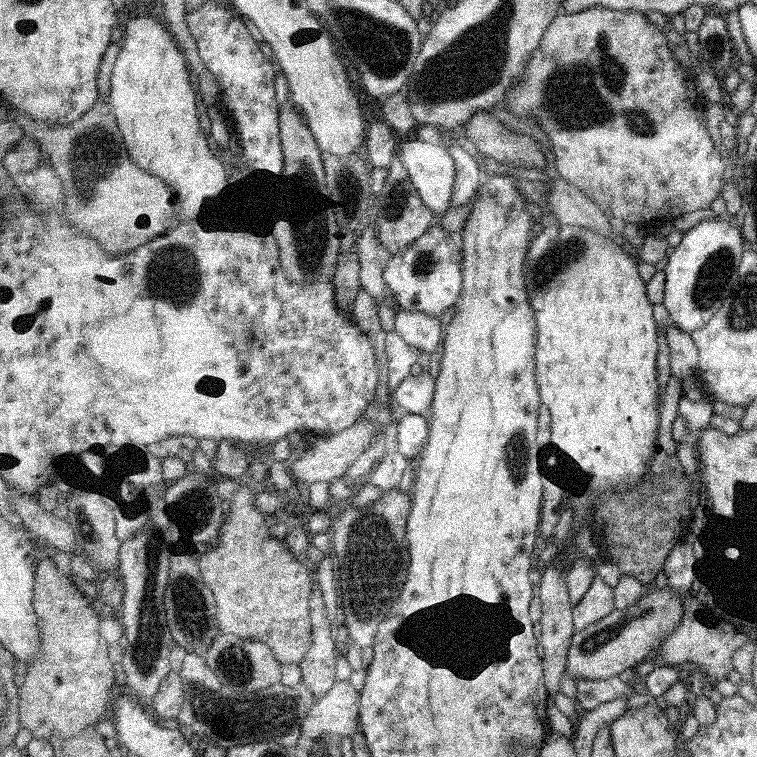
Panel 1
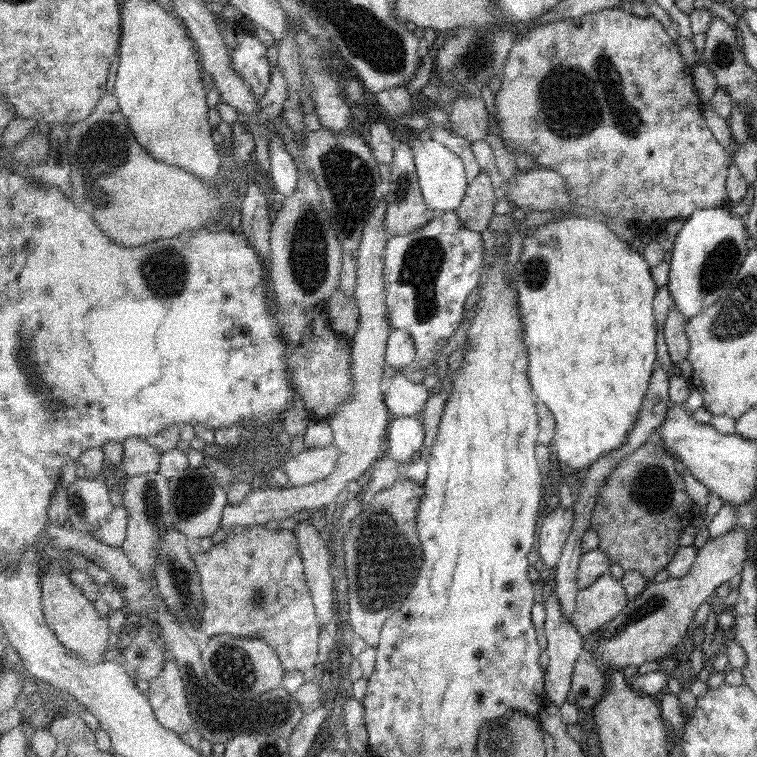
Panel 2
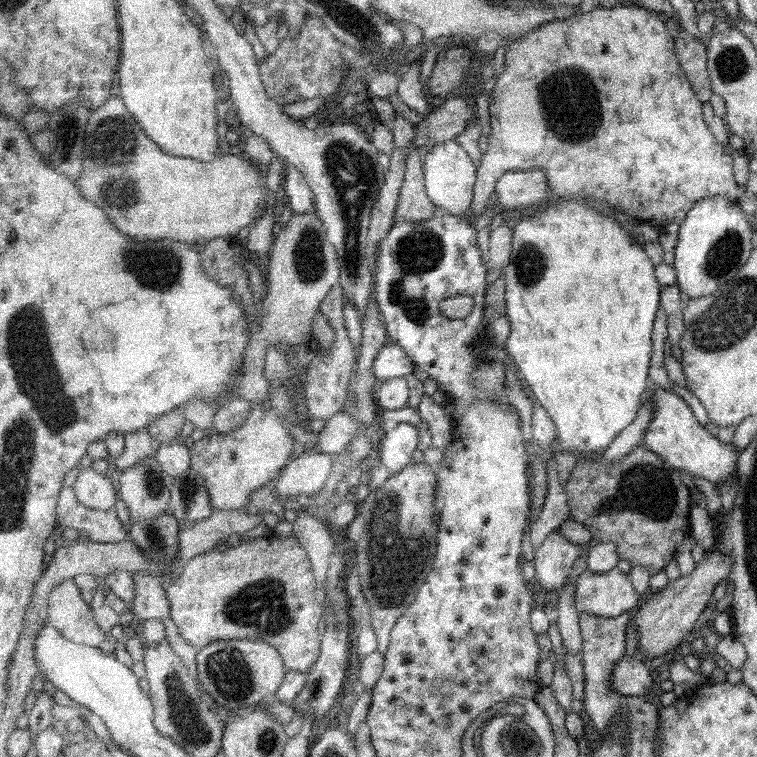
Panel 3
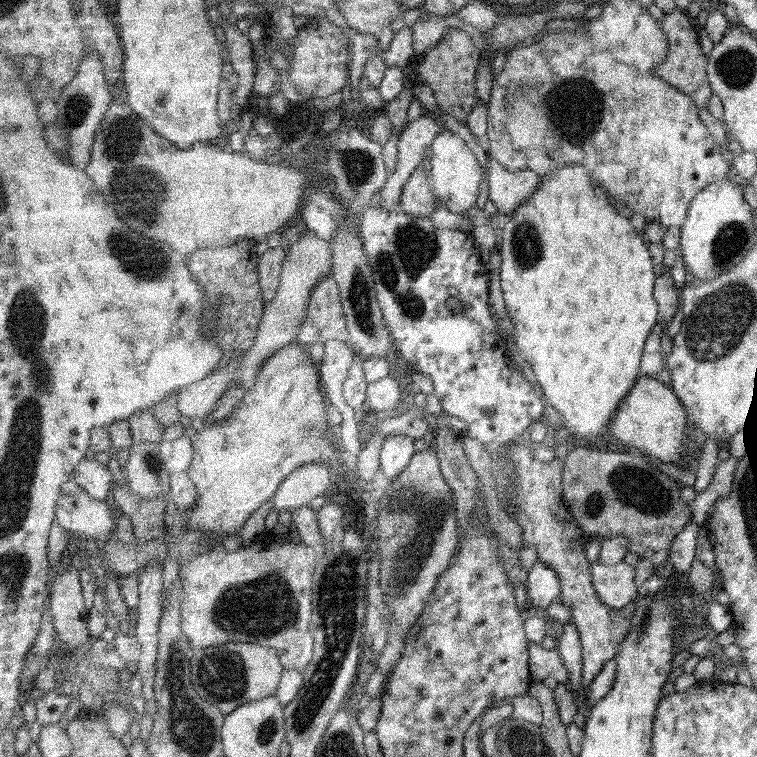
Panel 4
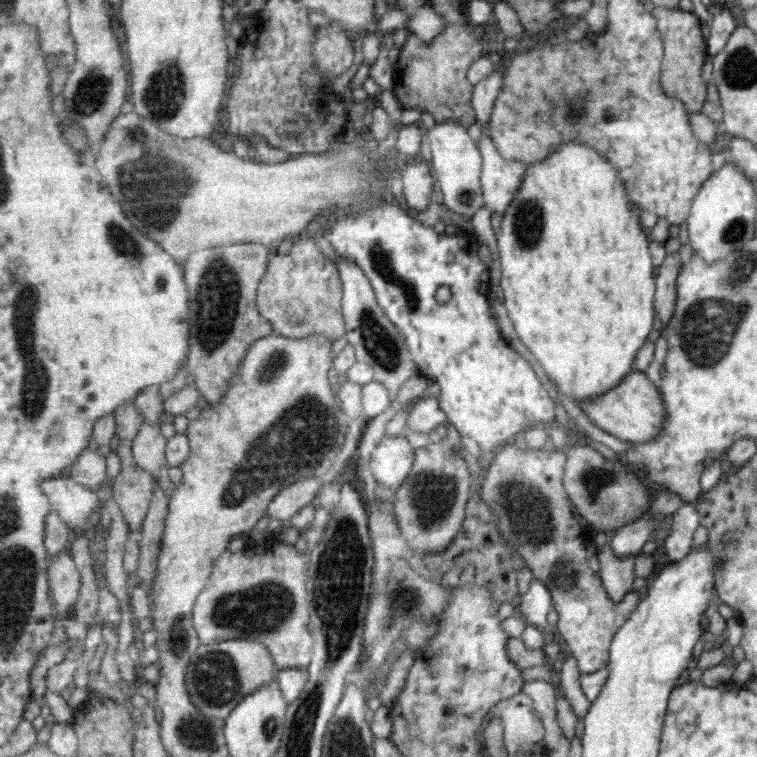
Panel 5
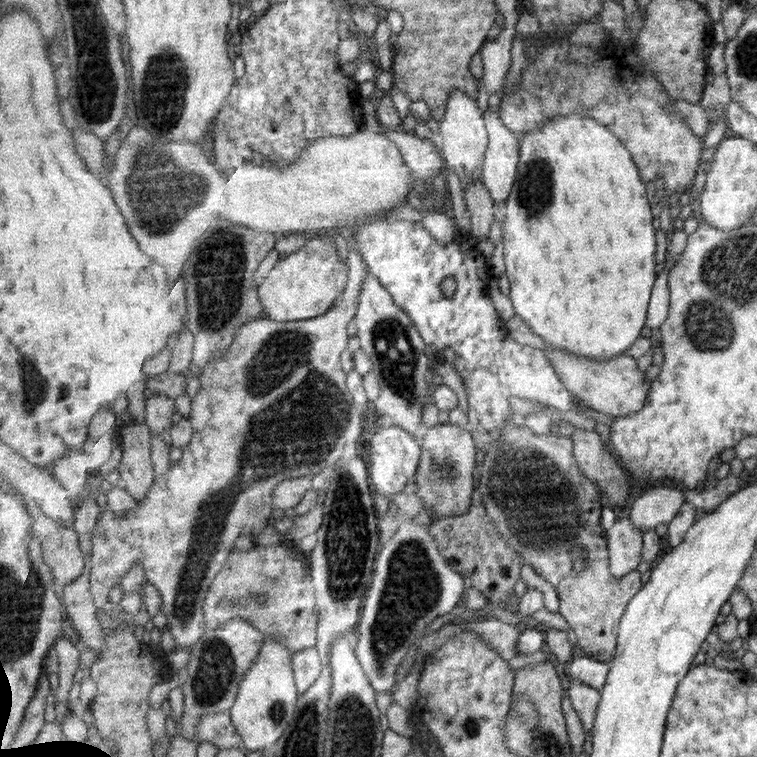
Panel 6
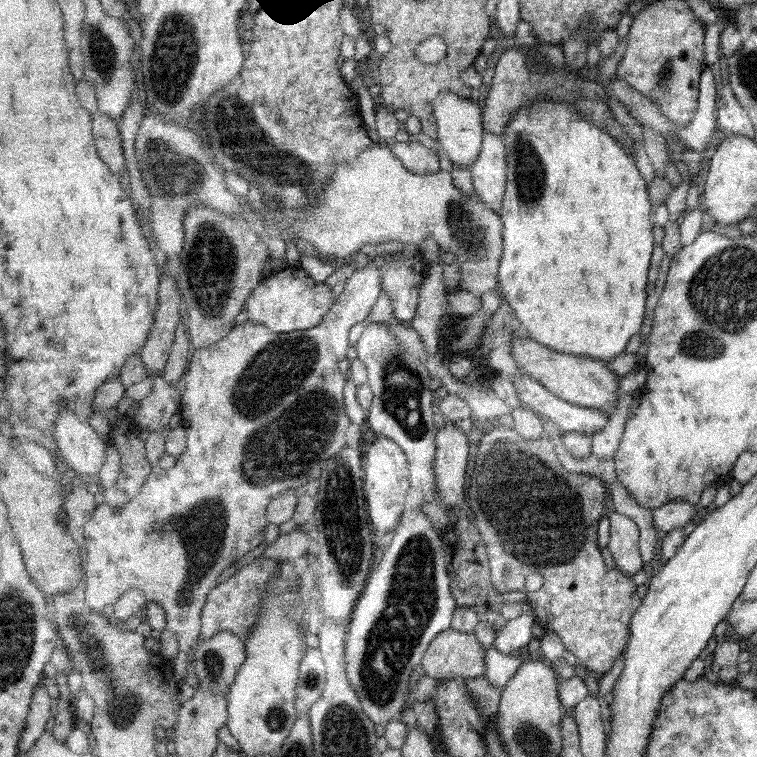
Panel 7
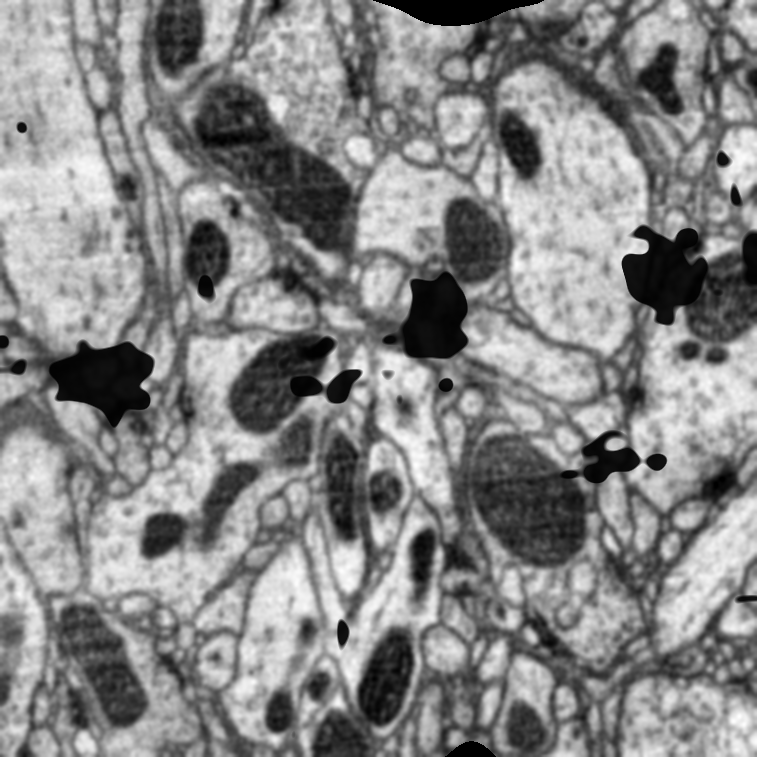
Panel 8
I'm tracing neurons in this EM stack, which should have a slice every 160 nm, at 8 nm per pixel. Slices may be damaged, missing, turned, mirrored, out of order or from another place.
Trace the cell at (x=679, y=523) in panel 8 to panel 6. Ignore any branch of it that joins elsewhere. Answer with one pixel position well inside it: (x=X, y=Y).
(x=662, y=505)

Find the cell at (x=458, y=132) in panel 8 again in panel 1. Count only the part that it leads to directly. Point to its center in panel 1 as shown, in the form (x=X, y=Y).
(x=433, y=170)

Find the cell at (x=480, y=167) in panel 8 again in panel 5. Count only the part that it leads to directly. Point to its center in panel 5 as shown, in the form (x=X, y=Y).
(x=503, y=178)

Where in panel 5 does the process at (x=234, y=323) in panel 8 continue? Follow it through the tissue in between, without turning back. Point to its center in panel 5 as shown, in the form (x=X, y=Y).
(x=303, y=294)

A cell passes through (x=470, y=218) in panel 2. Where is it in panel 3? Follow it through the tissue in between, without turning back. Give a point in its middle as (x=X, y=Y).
(x=598, y=101)

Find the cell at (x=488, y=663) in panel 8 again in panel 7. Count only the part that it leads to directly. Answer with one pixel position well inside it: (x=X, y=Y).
(x=518, y=633)

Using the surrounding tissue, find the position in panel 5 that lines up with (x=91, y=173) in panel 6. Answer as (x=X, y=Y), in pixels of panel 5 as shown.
(x=96, y=161)

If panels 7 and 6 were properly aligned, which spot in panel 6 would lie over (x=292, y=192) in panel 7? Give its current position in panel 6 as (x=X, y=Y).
(x=297, y=180)

